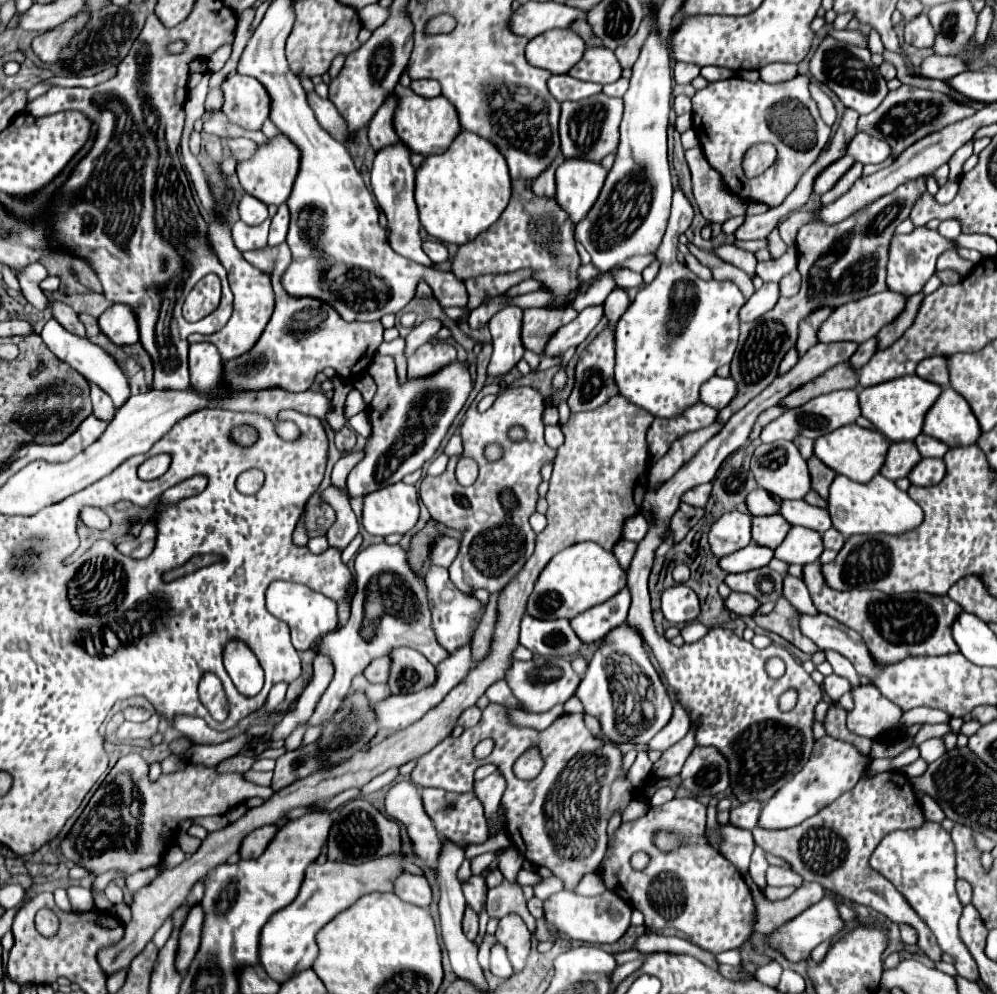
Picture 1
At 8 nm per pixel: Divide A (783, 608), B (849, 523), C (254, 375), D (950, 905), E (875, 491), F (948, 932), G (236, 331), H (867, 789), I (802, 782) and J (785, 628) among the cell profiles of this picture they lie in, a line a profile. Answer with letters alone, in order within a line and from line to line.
A J
B E
C
D F
G
H
I

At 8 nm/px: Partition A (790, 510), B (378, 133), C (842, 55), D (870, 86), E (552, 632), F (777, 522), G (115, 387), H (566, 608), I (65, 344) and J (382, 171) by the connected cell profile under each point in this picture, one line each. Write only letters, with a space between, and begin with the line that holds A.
A
B
C D
E
F
G I
H
J

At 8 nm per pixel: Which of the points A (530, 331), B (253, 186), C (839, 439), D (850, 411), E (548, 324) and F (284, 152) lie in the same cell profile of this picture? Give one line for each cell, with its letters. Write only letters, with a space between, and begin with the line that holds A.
A E
B F
C
D

